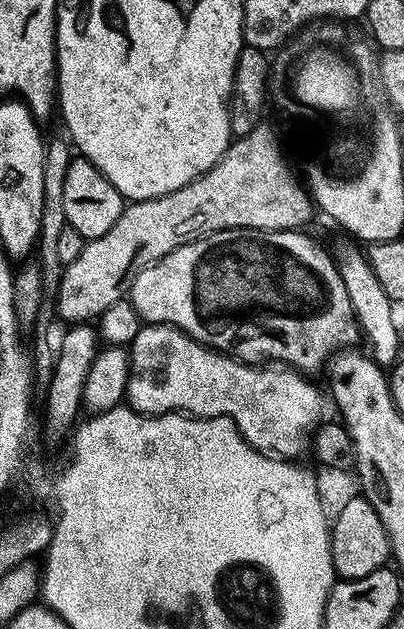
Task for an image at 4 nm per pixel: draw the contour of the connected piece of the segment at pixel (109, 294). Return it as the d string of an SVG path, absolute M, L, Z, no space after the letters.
M262 128L247 132L247 136L242 138L234 137L229 143L229 147L223 152L223 156L211 167L207 173L200 174L195 180L191 180L187 184L183 184L183 188L179 188L170 194L164 194L161 198L148 198L142 202L130 201L126 205L125 210L119 216L119 220L115 220L115 224L111 224L111 228L107 228L107 232L103 232L103 236L98 238L90 238L86 241L83 252L79 252L79 256L75 256L75 260L71 260L64 267L62 272L61 283L58 286L56 295L56 317L65 324L89 324L101 317L101 314L107 312L107 308L115 304L116 301L124 299L128 295L129 287L132 286L135 276L144 266L155 264L163 256L167 256L175 248L179 248L188 242L194 242L197 238L204 238L206 234L217 234L221 230L301 230L312 220L315 215L315 203L306 187L299 181L298 176L290 176L286 173L284 163L278 157L277 147L274 145L273 137L270 133L265 132Z

